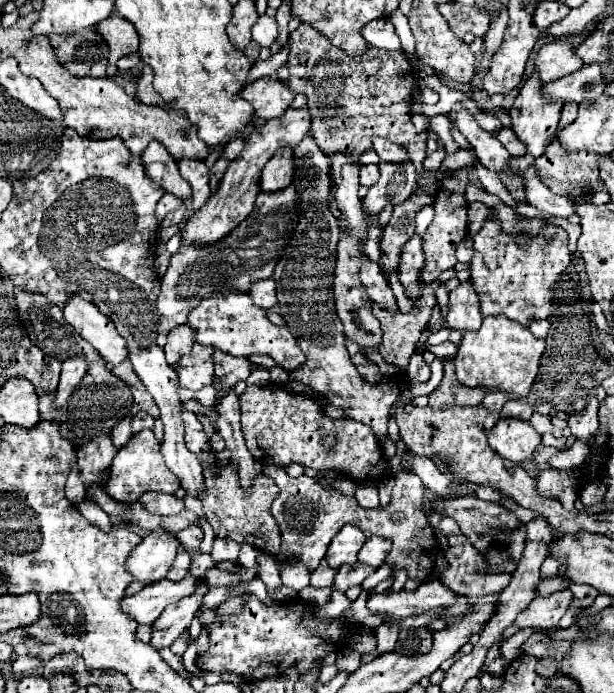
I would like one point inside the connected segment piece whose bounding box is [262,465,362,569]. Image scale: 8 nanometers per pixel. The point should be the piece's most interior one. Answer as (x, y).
(309, 515)

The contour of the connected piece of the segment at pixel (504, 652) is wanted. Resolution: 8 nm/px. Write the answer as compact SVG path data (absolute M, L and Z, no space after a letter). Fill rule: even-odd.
M520 629L520 631L516 631L510 639L502 641L502 645L500 645L500 657L506 659L508 663L510 663L514 657L518 657L518 655L520 655L520 645L522 645L534 631L538 631L538 629Z

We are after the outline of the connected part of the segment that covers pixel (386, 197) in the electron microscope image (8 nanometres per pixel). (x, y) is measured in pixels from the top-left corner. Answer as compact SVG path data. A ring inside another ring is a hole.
M408 159L402 165L392 165L388 161L380 161L380 181L370 187L368 195L362 199L362 207L368 213L380 213L386 203L402 203L410 197L416 185L416 169Z

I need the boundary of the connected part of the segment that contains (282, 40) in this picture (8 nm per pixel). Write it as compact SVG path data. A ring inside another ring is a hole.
M284 1L284 3L278 7L278 11L276 11L278 43L280 43L280 47L286 45L286 41L288 41L288 21L290 21L290 19L292 19L292 15L290 15L290 3Z

